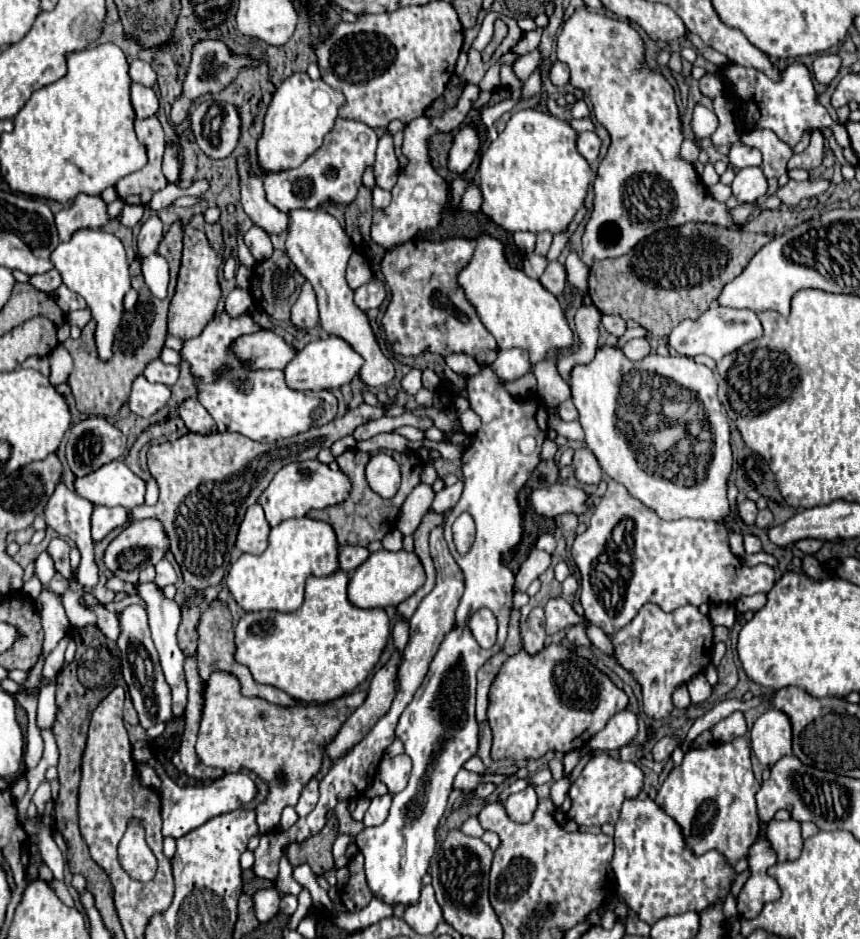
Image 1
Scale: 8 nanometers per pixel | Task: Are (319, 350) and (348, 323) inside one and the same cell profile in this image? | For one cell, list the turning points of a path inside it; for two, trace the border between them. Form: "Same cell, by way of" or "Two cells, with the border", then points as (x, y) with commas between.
Two cells, with the border (329, 334), (345, 339), (364, 359), (358, 376)

